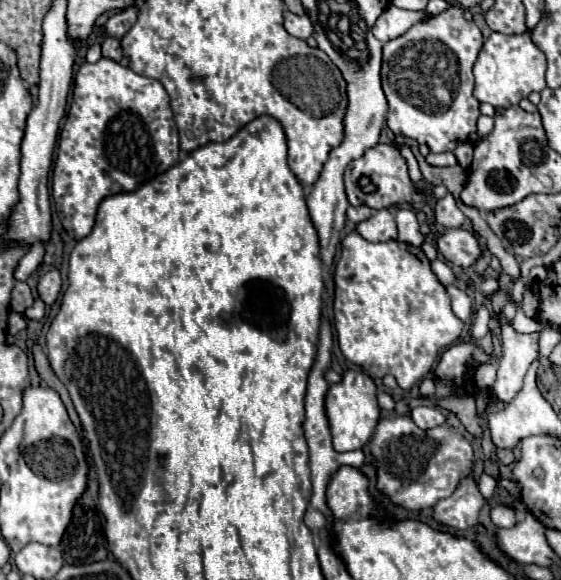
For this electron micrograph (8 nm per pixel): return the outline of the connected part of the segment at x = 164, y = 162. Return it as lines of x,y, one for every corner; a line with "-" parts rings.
111,59
83,63
73,83
73,101
69,105
65,125
59,135
57,159
51,181
55,207
67,235
77,241
87,237
93,229
97,207
105,197
139,189
139,185
153,181
159,173
165,173
177,161
179,133
165,87
157,79
137,75
129,67
123,67

